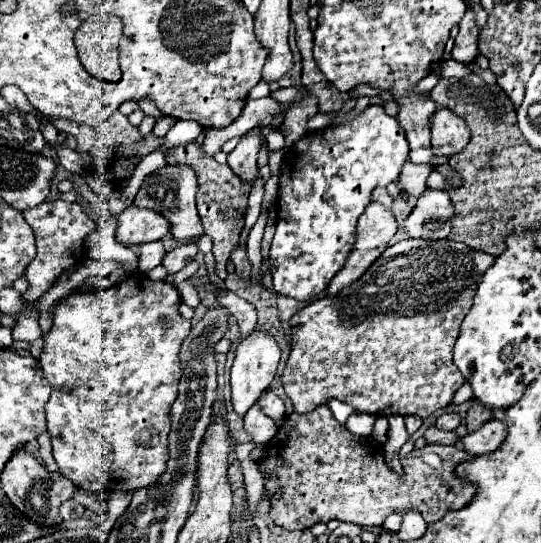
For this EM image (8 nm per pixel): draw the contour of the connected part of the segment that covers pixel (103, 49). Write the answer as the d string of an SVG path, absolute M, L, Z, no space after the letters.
M92 16L88 18L74 36L78 58L82 66L108 82L122 78L118 66L118 42L122 36L122 22L118 16Z

